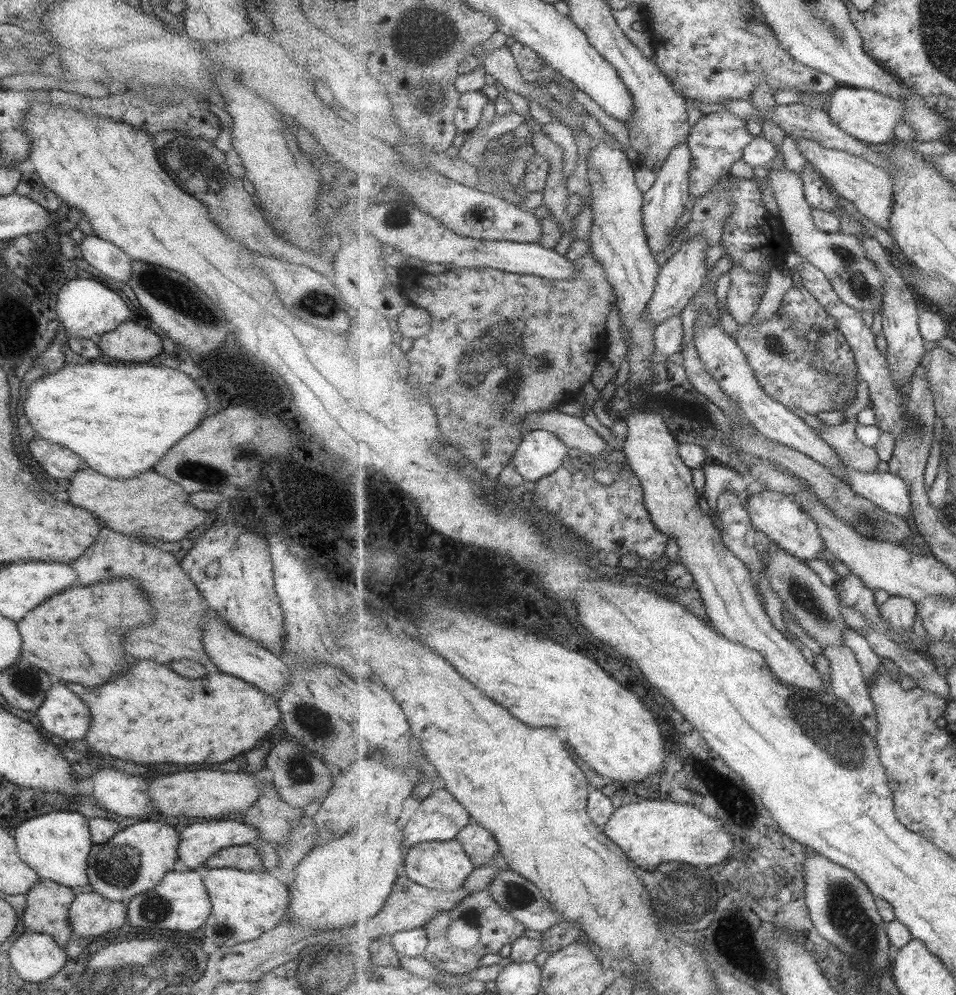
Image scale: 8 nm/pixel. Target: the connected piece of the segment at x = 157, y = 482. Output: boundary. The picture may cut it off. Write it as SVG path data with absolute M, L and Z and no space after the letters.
M85 466L76 472L67 488L72 494L72 504L90 510L98 519L104 520L108 528L128 536L136 532L142 538L154 536L168 542L178 542L200 524L204 524L204 520L208 518L208 511L191 505L191 493L156 472L144 472L134 478L116 479L108 478Z

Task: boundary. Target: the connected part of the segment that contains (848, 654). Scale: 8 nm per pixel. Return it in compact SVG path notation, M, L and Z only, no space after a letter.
M841 644L829 646L823 654L832 662L833 693L851 705L865 729L878 741L877 706L856 652L848 645Z

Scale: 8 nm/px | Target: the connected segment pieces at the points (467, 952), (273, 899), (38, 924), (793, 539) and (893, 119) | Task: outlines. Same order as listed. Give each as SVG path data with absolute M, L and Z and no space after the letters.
M492 890L473 893L450 912L434 918L425 929L430 937L430 946L425 954L430 963L440 971L456 974L471 974L480 968L480 960L489 954L499 954L504 946L514 945L514 942L524 937L528 927L518 921L510 911L504 909L500 902L494 899Z
M216 867L204 871L203 882L212 902L210 917L204 924L204 934L208 941L218 947L250 942L272 930L287 915L289 890L280 880L271 876L269 870L250 872Z
M42 879L27 893L24 925L28 930L49 934L58 946L65 948L73 928L69 909L75 893L68 886Z
M765 490L750 498L747 503L754 526L759 530L761 536L777 543L783 550L803 561L820 559L827 552L827 543L821 534L818 523L803 506L800 506L797 496Z
M840 86L831 95L831 107L828 108L830 116L848 134L870 144L888 144L897 140L896 126L905 122L903 102L888 96L884 92L870 90L869 88Z

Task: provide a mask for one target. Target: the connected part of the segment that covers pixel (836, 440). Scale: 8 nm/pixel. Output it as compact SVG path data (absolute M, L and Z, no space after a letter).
M845 422L838 426L824 426L816 429L832 448L840 453L844 463L862 473L876 473L880 470L880 456L876 448L864 445L857 434L857 424Z

